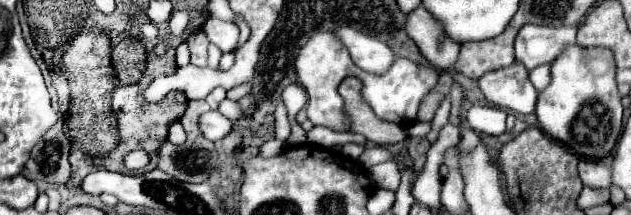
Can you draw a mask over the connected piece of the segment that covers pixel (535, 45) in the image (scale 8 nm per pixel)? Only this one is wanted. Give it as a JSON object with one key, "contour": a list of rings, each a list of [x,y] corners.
{"contour":[[[524,25],[514,43],[516,59],[526,65],[528,73],[538,65],[550,65],[566,45],[576,43],[576,31],[578,27],[552,29],[542,25]]]}

